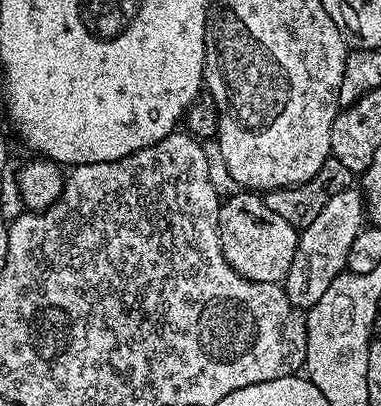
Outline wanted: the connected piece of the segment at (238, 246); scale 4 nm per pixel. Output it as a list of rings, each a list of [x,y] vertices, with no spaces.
[[[255,191],[232,193],[219,206],[219,238],[225,263],[250,281],[280,284],[293,267],[293,255],[297,251],[299,233],[281,215],[265,207],[262,196]]]

